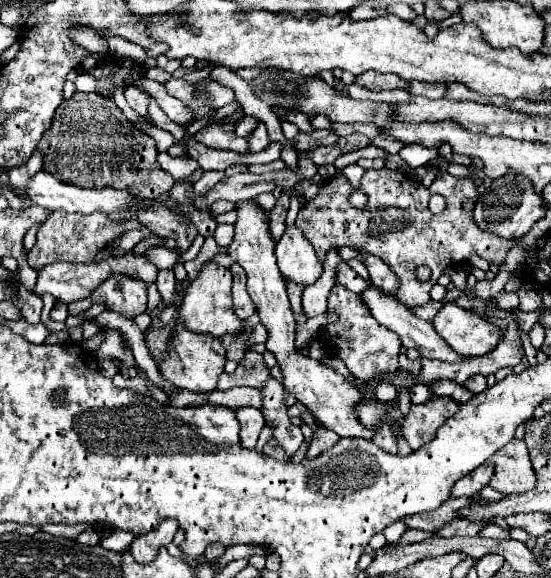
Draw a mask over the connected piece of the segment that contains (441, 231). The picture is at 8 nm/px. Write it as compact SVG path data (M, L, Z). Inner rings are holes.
M368 168L362 176L362 188L364 192L370 196L368 200L368 206L364 210L356 210L350 206L348 202L348 194L352 192L352 184L348 182L346 176L334 176L332 180L324 182L320 186L320 192L306 200L306 204L300 208L300 214L296 218L296 226L302 230L304 238L310 240L310 244L314 246L320 262L324 264L324 258L326 254L332 250L332 248L342 248L342 246L348 246L348 248L358 248L358 250L364 250L368 254L376 254L380 256L402 280L400 284L400 290L398 290L398 298L408 306L408 308L416 308L416 306L422 306L426 302L430 302L430 290L432 286L436 284L438 276L452 264L460 264L460 262L466 262L474 252L482 258L486 258L490 264L502 264L504 258L506 258L506 252L510 250L510 246L514 246L514 242L508 242L508 240L502 240L500 236L492 234L492 232L484 232L476 226L472 214L466 214L464 208L462 208L462 200L464 198L474 198L476 200L476 184L472 178L456 178L456 176L450 176L448 172L444 172L444 184L440 182L440 186L444 188L444 196L448 198L448 208L442 212L442 214L430 214L428 210L428 200L432 196L432 192L428 188L424 188L422 184L416 184L410 176L404 178L404 174L400 172L394 172L394 170L388 170L388 168L382 168L382 170L374 170L374 168ZM418 266L428 266L432 270L432 276L428 280L418 280L414 270Z

